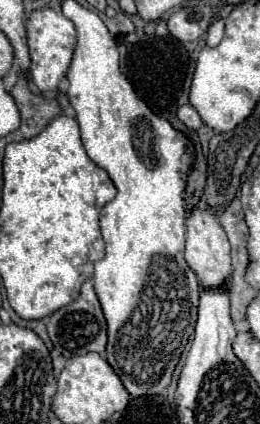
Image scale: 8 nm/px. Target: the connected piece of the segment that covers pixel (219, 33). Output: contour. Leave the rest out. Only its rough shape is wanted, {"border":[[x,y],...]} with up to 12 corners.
{"border":[[225,17],[209,27],[207,47],[217,47],[223,39]]}

